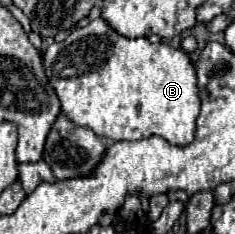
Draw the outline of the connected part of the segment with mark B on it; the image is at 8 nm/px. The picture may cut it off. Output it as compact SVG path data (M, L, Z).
M103 18L89 22L85 28L75 28L67 40L55 42L45 50L45 74L61 100L61 112L77 126L91 128L97 136L119 140L141 140L161 136L173 146L189 146L195 140L195 120L201 100L195 76L195 66L189 54L169 44L153 44L147 38L125 38L115 32Z

